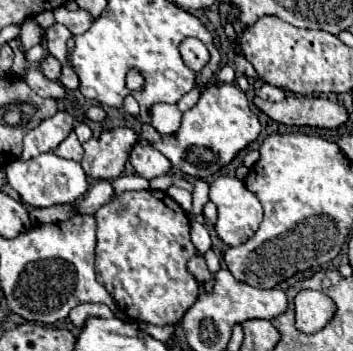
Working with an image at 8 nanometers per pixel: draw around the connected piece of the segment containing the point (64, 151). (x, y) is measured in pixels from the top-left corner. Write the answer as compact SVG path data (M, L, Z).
M72 132L60 146L56 146L56 156L60 156L60 158L70 158L70 160L76 160L76 162L82 160L84 150L82 150L82 144L78 142L78 138L76 138L74 132Z

